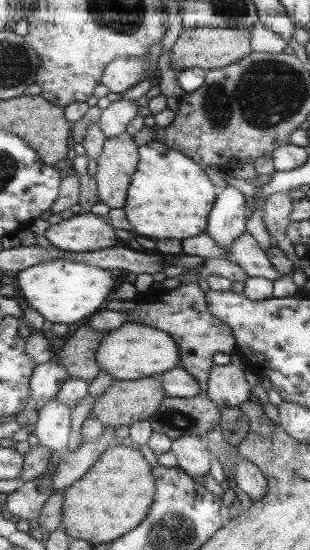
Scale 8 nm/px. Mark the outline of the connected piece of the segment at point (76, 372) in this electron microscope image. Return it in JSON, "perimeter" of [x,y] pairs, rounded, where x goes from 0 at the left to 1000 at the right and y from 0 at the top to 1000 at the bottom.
{"perimeter":[[[271,589],[213,620],[181,655],[219,673],[232,689],[290,698],[310,691],[323,676],[310,635],[342,605],[348,602],[303,602]]]}

